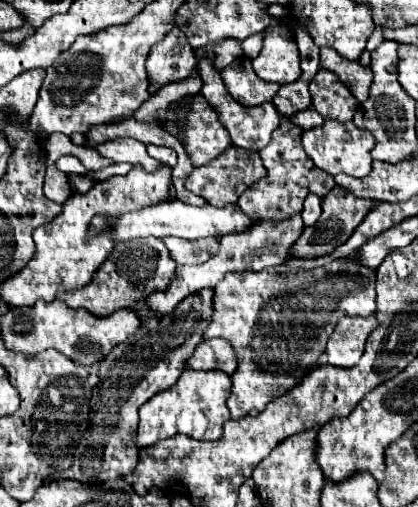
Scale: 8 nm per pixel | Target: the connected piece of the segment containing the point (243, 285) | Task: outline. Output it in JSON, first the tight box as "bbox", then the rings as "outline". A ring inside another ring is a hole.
{"bbox":[205,255,375,417],"outline":[[[353,255],[353,257],[347,257],[347,259],[337,259],[337,261],[333,261],[333,263],[329,263],[329,265],[323,265],[323,267],[317,267],[317,269],[313,269],[313,271],[303,271],[303,273],[297,273],[295,275],[295,271],[287,271],[287,267],[285,265],[277,265],[277,267],[267,267],[267,269],[263,269],[263,271],[235,271],[235,273],[229,273],[229,275],[225,275],[223,277],[223,281],[219,281],[215,287],[213,287],[213,317],[211,317],[211,323],[209,323],[209,327],[205,329],[205,339],[213,339],[213,337],[219,337],[219,339],[225,339],[225,341],[229,341],[231,343],[231,347],[233,347],[233,351],[235,351],[235,355],[239,355],[239,359],[237,359],[237,371],[235,371],[235,375],[231,377],[231,381],[233,381],[233,387],[231,387],[231,395],[229,395],[229,399],[227,399],[227,407],[229,407],[229,411],[231,411],[231,417],[245,417],[247,413],[251,413],[251,411],[263,411],[265,409],[265,405],[271,401],[271,399],[277,399],[281,393],[285,393],[285,391],[289,391],[289,389],[293,389],[297,383],[299,383],[299,377],[303,375],[303,371],[325,351],[325,343],[327,343],[327,339],[329,339],[329,335],[333,333],[333,327],[335,327],[335,323],[341,319],[341,317],[345,317],[345,315],[349,315],[349,317],[369,317],[369,315],[373,315],[375,313],[375,271],[373,269],[365,269],[365,267],[361,267],[359,263],[357,263],[357,255]],[[287,281],[289,281],[289,291],[287,291]],[[243,349],[249,349],[251,353],[249,353],[249,357],[245,359],[243,357]],[[285,365],[285,371],[281,369],[281,371],[261,371],[261,369],[277,369],[277,367],[283,367]]]}

